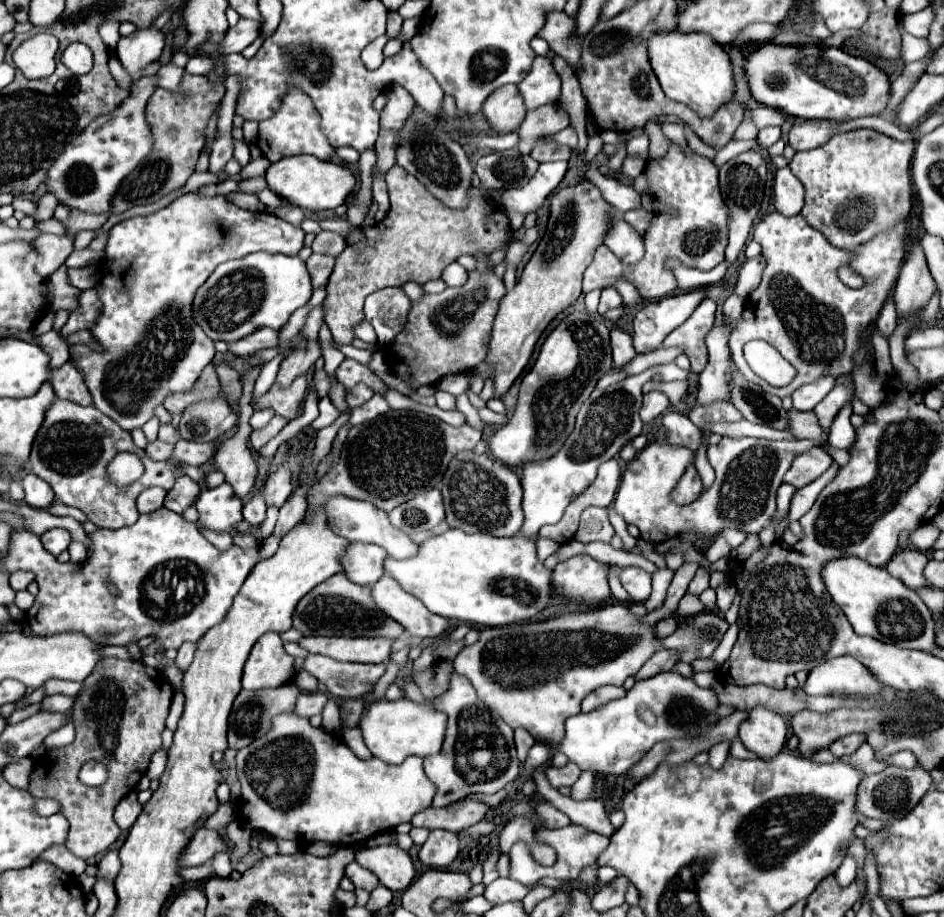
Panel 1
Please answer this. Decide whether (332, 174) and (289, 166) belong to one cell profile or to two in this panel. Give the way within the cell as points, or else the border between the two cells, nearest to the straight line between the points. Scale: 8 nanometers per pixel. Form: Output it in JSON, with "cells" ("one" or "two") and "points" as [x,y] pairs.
{"cells":"one","points":[[310,174]]}

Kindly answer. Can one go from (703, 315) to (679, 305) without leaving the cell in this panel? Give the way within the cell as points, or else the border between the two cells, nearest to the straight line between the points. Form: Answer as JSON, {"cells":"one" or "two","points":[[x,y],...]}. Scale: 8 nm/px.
{"cells":"two","points":[[662,346],[665,337],[689,319],[693,311],[707,298]]}

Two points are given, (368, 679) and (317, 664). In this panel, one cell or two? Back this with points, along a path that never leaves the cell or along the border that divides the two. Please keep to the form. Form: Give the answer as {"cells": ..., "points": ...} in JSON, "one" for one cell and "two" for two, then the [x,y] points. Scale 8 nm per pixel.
{"cells":"one","points":[[345,668]]}

